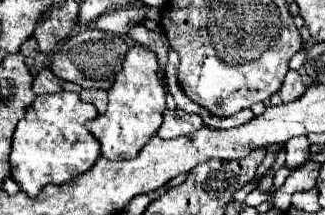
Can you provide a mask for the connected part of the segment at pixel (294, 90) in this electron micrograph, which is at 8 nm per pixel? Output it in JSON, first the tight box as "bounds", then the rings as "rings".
{"bounds":[280,71,304,103],"rings":[[[290,71],[288,75],[286,75],[286,79],[284,79],[284,83],[282,83],[282,87],[280,87],[280,97],[282,97],[282,101],[284,103],[292,103],[292,101],[296,101],[296,99],[300,99],[300,93],[304,93],[304,83],[300,81],[300,75],[296,73],[296,71]]]}

